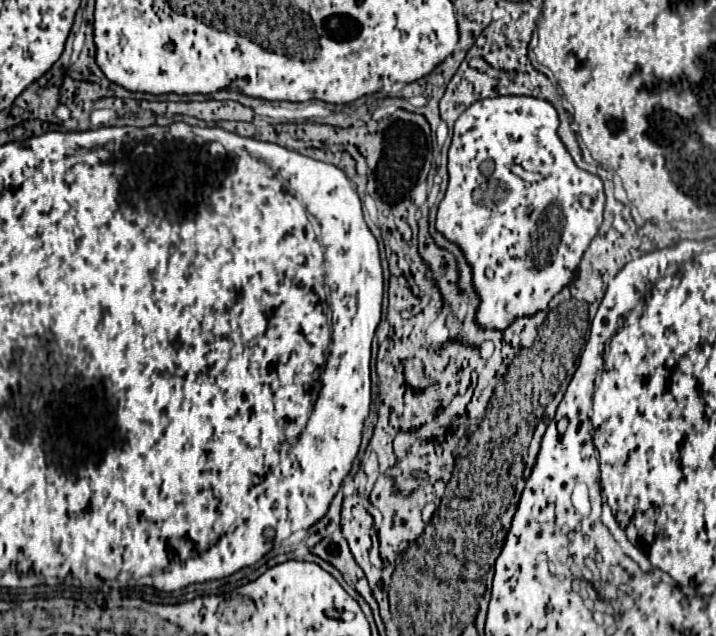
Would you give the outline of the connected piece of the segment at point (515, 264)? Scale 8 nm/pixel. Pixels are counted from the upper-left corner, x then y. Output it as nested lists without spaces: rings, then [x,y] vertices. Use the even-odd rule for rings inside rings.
[[[493,97],[493,99],[479,99],[475,101],[469,109],[465,109],[461,113],[461,117],[455,121],[453,127],[453,141],[449,147],[449,187],[447,193],[443,197],[443,201],[439,203],[439,213],[437,213],[437,231],[451,243],[459,245],[459,249],[463,251],[471,273],[473,273],[473,287],[475,293],[479,297],[479,307],[475,311],[475,321],[481,329],[499,329],[503,331],[505,327],[509,327],[517,317],[533,317],[533,313],[539,313],[541,309],[547,307],[547,303],[565,287],[573,285],[577,281],[577,269],[581,263],[583,253],[587,251],[591,239],[597,235],[599,225],[603,221],[603,207],[605,207],[605,193],[603,193],[603,181],[589,173],[579,169],[571,155],[567,153],[565,145],[561,143],[559,135],[557,135],[557,127],[559,127],[559,119],[557,119],[557,111],[549,101],[543,99],[535,99],[535,97]],[[483,161],[487,161],[487,175],[481,171]]]

